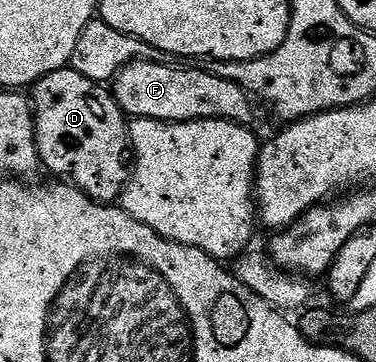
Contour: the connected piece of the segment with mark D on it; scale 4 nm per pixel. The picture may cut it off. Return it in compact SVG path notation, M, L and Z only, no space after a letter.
M68 66L57 70L53 74L49 74L45 78L37 81L29 92L29 99L35 110L35 141L39 150L39 158L44 169L48 168L52 172L52 177L62 178L64 181L70 182L87 195L90 200L95 200L98 204L115 204L122 197L123 191L126 190L131 182L133 175L132 165L129 163L129 120L128 117L119 108L119 103L115 100L114 95L110 91L107 92L102 83L85 78L85 74L77 74L75 69Z

